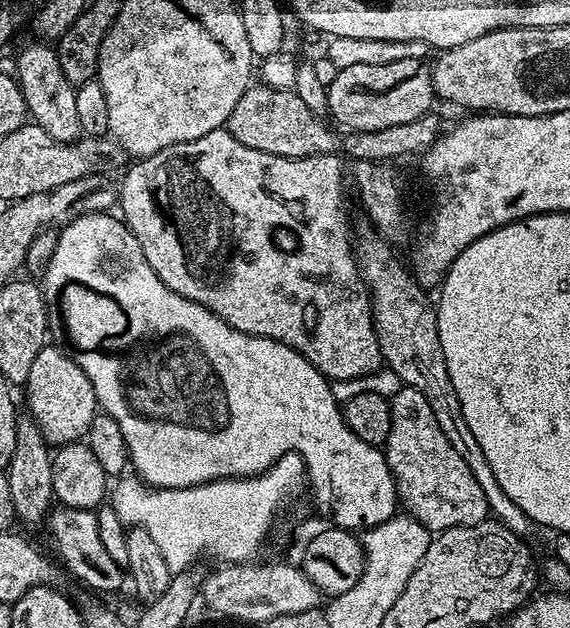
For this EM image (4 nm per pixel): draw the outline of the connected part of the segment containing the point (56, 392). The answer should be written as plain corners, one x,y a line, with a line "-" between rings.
47,346
36,354
36,359
32,361
32,370
28,370
28,378
24,385
26,391
26,404
28,414
38,423
40,434
44,434
47,444
51,446
61,446
63,444
73,444
81,441
85,437
88,426
92,426
92,418
99,415
98,399
92,388
92,382
88,380
88,374
76,366
74,357
69,351
53,346

